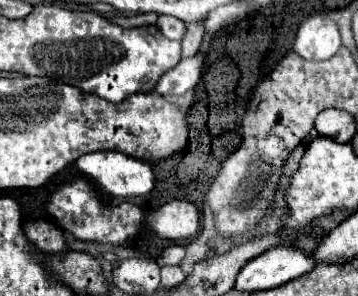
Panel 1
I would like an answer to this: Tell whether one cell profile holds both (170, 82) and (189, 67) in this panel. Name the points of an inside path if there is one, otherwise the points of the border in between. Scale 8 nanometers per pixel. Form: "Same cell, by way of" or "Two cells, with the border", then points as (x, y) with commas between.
Same cell, by way of (182, 78)

